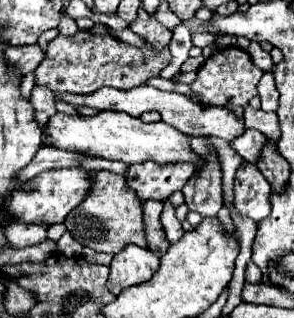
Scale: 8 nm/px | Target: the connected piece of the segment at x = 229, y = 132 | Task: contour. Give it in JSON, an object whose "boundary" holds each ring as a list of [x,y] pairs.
{"boundary":[[[138,85],[130,91],[122,91],[116,87],[100,87],[98,91],[90,95],[70,95],[70,93],[54,93],[58,99],[70,105],[84,105],[84,107],[96,107],[96,109],[110,109],[110,111],[124,111],[132,117],[140,117],[144,111],[158,111],[162,115],[164,123],[170,123],[178,131],[182,131],[188,137],[220,137],[224,141],[230,141],[238,137],[244,129],[244,121],[238,119],[230,109],[224,107],[202,107],[198,103],[192,103],[188,97],[180,93],[160,91],[150,85]]]}

